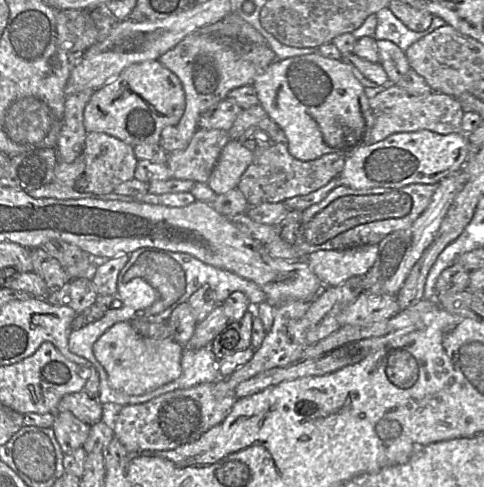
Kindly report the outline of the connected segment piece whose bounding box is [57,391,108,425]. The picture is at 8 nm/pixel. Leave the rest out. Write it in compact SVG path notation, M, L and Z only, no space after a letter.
M84 391L64 396L57 406L57 412L69 412L89 425L96 424L104 418L108 419L107 416L104 416L101 403Z

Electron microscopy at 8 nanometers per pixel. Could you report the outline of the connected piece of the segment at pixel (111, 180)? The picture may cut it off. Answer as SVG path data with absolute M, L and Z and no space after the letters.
M87 132L82 155L85 171L73 188L76 191L110 194L119 184L134 179L138 158L134 154L133 146L114 136L103 132Z

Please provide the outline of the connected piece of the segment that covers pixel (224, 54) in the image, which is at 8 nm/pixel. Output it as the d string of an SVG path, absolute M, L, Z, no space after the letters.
M222 19L184 37L158 58L160 63L180 79L186 102L179 122L163 129L158 144L166 152L185 149L199 128L198 120L203 112L225 100L230 90L252 84L275 60L277 57L268 45L225 36L222 33Z

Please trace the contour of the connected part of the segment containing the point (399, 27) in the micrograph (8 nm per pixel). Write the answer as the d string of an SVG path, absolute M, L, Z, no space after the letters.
M389 7L378 11L376 17L377 26L373 38L376 41L389 40L403 51L406 51L409 46L435 29L447 25L442 18L434 16L429 28L421 32L416 32L409 29L400 19L398 19Z

